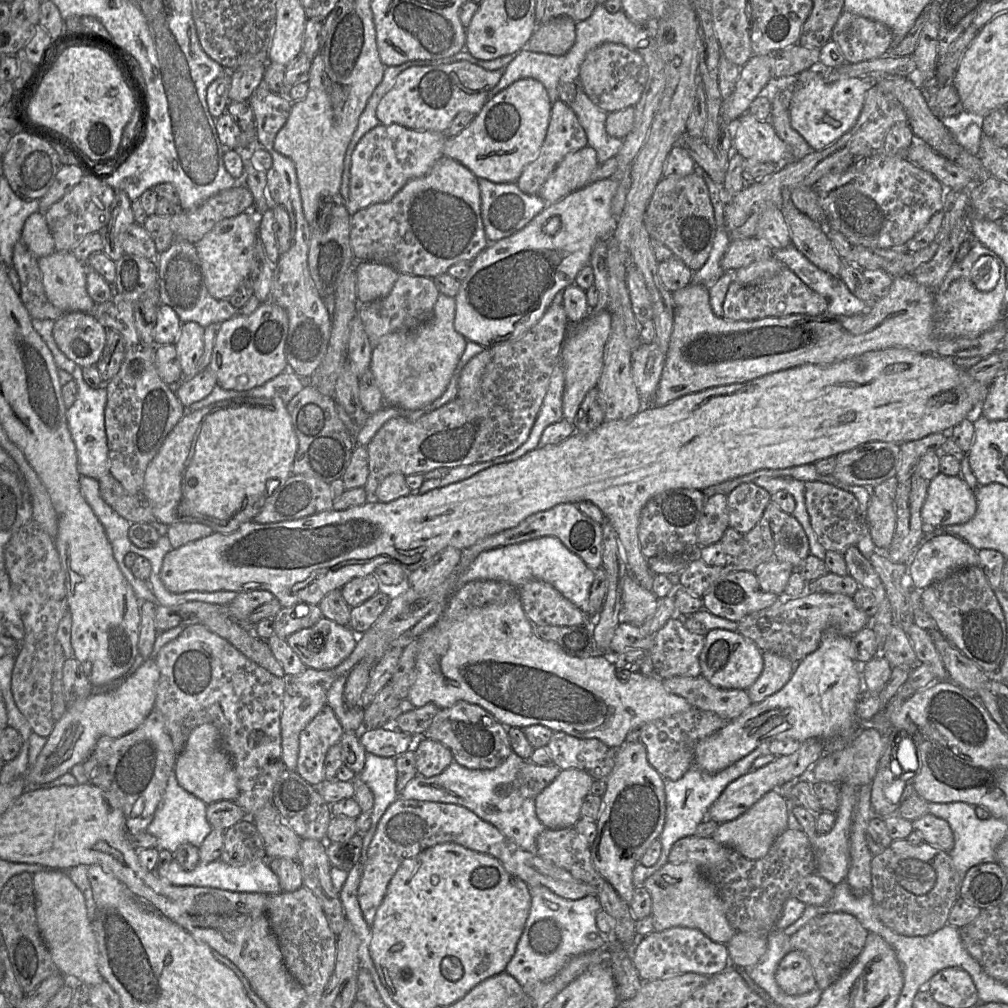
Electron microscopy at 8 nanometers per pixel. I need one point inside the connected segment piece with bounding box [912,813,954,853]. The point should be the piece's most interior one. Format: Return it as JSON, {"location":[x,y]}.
{"location":[935,831]}

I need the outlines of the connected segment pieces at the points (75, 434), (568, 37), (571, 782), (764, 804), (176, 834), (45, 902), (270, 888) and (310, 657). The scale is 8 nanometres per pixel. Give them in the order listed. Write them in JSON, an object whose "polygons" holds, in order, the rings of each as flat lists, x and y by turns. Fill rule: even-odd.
{"polygons":[[[31,318,31,321,33,328,38,332,50,349,56,366,71,374,73,380,77,383,77,396,75,402,65,411,67,425,76,448,79,474,98,480,109,471,107,436,105,432,107,391,105,388,91,388,83,379,82,367,67,358,58,348,53,338,54,320]],[[567,16,542,21,523,49,553,56,566,54,576,38,576,22]],[[577,769,561,770,554,781,534,799,535,813,546,829,573,828,581,818,581,806,595,780]],[[778,790,769,791,738,818,719,824,711,837,749,860,758,860,767,854,775,839,788,828,788,816,794,804,794,801,781,796]],[[173,770,169,775,162,802,154,819,146,828,146,832,157,838,159,850,175,853,181,845,186,843,200,847,213,829,207,819,207,806,201,799,179,785]],[[45,869,33,874,36,920,40,934,50,952,54,964,64,976,65,985,73,983,93,987,103,981,99,969,98,946,93,925,88,915,86,900,81,890,65,871]],[[218,859,209,863,200,862,193,870,185,870,177,860,157,866,157,876,175,886,211,887,240,893,262,893,266,895,282,892,277,875,271,870,267,860,254,860,241,866,233,866]],[[323,617,314,626,312,626,312,628,313,634,319,634,320,636,318,639,316,639,316,646,318,647,316,650,311,650,311,647,313,647,313,639,306,639,306,636,299,636,299,631,291,634,286,639,289,647,297,654,297,656,306,665,307,668,312,668,315,670,332,669,341,664,356,647,358,635,353,632,350,626,341,626,336,622]]]}

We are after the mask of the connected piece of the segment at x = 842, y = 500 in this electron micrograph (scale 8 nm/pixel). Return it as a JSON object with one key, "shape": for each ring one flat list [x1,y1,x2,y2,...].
{"shape":[[807,482,805,504,812,528,826,551,843,555,848,548,855,546,864,534,864,522,860,514,859,502,851,492,827,483]]}

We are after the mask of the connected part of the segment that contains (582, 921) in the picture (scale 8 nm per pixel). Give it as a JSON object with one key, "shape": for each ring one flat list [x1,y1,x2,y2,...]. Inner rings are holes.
{"shape":[[544,886,529,889,530,912,515,953,505,969,522,987,549,980,576,955,601,950,600,946,594,947,594,939,602,933,596,925,596,914,601,909,596,896,570,900,556,895]]}

